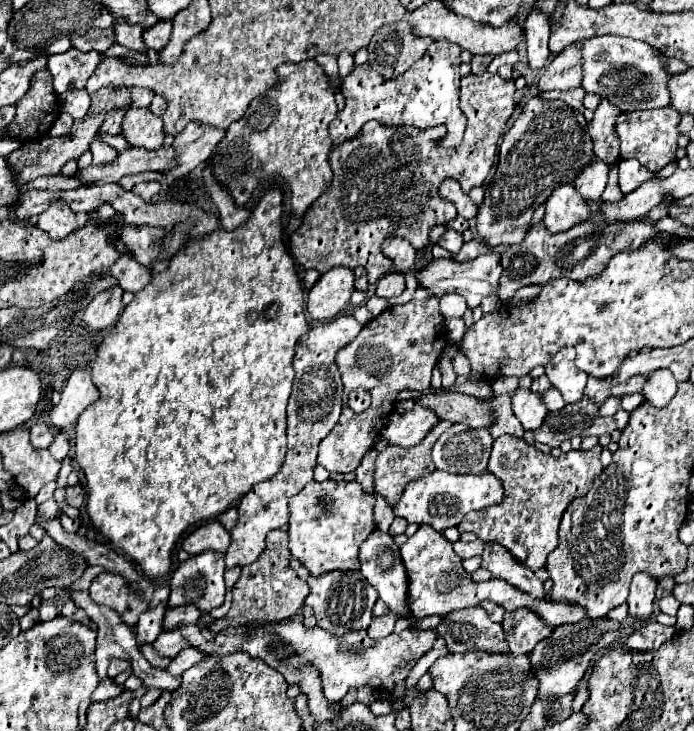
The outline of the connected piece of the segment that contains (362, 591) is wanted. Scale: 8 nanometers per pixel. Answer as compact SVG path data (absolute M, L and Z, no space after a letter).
M334 570L322 576L310 576L308 586L310 586L310 594L306 598L306 604L314 608L316 622L322 630L330 634L346 634L346 632L370 626L374 618L372 606L378 600L378 592L362 576L360 570L348 570L348 572Z

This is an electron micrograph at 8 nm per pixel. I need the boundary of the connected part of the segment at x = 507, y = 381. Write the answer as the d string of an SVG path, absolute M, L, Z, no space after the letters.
M498 377L492 382L495 395L510 394L518 388L519 379L516 377Z

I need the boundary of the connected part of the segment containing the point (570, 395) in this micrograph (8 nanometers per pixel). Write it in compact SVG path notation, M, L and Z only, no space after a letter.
M562 348L546 366L546 376L554 388L558 388L566 402L578 402L586 386L588 374L578 370L574 364L574 350Z

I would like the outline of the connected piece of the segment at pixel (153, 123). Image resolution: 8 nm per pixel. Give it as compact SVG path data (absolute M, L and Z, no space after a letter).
M130 108L122 122L122 134L130 146L156 150L164 144L164 122L150 108Z

